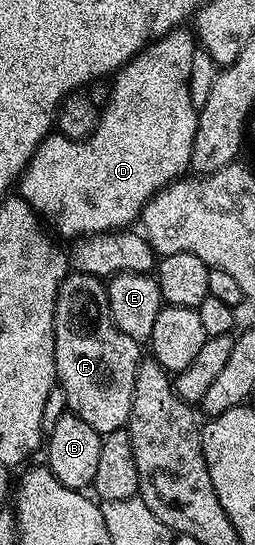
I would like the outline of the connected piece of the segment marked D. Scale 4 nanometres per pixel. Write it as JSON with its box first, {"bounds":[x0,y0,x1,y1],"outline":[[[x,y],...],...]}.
{"bounds":[18,28,198,240],"outline":[[[177,28],[174,30],[171,30],[168,34],[161,34],[159,37],[157,37],[155,40],[148,43],[147,46],[144,47],[143,50],[139,50],[139,52],[132,57],[126,65],[121,66],[119,70],[116,71],[114,77],[111,79],[112,82],[112,99],[109,100],[108,103],[105,104],[105,106],[102,106],[102,109],[99,111],[98,114],[98,121],[96,123],[96,130],[94,133],[91,134],[88,138],[68,138],[65,134],[59,133],[59,132],[52,132],[49,133],[48,137],[44,139],[43,142],[41,142],[40,147],[34,151],[32,154],[32,158],[28,161],[28,165],[25,166],[23,174],[20,175],[18,179],[18,194],[19,197],[24,198],[27,200],[27,202],[36,209],[37,214],[43,216],[49,223],[50,221],[53,222],[54,225],[56,225],[55,233],[59,235],[61,234],[64,238],[72,238],[71,240],[79,239],[81,236],[87,236],[90,234],[106,234],[109,232],[115,232],[121,228],[128,228],[131,227],[133,224],[132,221],[139,219],[141,217],[142,211],[144,209],[144,206],[146,203],[156,195],[157,192],[159,192],[160,189],[163,188],[163,186],[168,186],[172,182],[175,182],[177,178],[181,177],[191,167],[192,164],[192,149],[194,148],[194,136],[196,135],[196,116],[198,113],[198,106],[197,103],[192,103],[192,90],[190,87],[188,87],[188,81],[192,78],[192,57],[195,56],[197,50],[198,54],[198,42],[197,39],[194,37],[193,31],[188,28]]]}

